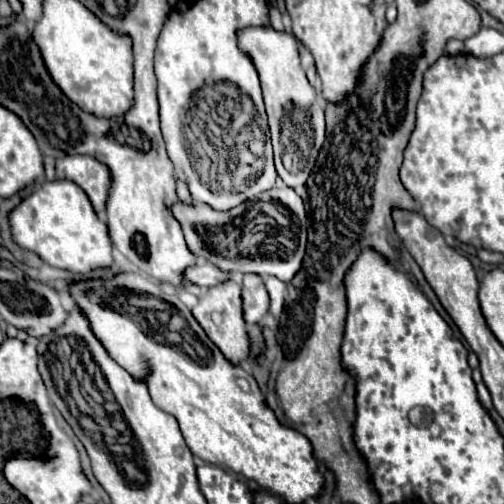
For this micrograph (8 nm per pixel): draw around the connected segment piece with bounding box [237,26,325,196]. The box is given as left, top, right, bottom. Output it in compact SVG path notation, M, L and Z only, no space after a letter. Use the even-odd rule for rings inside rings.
M249 26L239 30L237 38L239 50L251 58L259 74L277 172L287 186L295 188L299 196L305 196L305 182L313 172L313 164L325 140L325 120L323 108L317 104L317 94L301 68L295 36L285 30L279 32L273 26Z

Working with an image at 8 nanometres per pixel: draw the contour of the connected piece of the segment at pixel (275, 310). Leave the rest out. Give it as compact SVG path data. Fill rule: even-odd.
M265 276L265 286L269 290L269 296L271 296L271 314L275 318L281 316L283 312L283 302L285 302L285 292L287 292L287 286L285 282L281 282L279 278L273 278L273 276Z

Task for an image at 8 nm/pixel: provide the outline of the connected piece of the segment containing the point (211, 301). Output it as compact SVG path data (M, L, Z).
M227 280L219 286L209 288L209 292L203 298L199 298L197 306L191 312L195 320L201 324L201 328L205 330L205 334L211 338L211 342L225 354L225 358L229 358L229 362L239 364L241 360L249 358L251 342L249 342L249 334L247 334L243 310L241 310L241 288L235 280Z

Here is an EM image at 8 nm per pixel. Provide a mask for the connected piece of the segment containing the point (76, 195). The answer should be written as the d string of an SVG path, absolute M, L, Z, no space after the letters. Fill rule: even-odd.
M71 180L39 184L37 190L9 214L9 222L13 240L21 248L39 254L49 266L73 274L89 274L111 268L113 264L107 224L97 218L87 194Z

